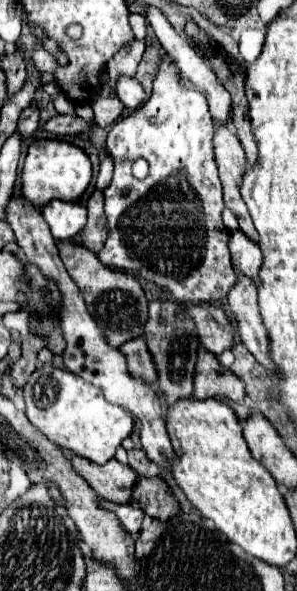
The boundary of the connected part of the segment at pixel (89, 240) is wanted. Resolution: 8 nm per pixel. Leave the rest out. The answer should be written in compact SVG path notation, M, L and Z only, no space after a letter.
M94 189L94 193L90 195L86 207L88 207L88 223L86 223L84 231L82 231L82 239L84 239L84 245L90 251L98 253L104 247L104 241L106 241L106 235L108 235L102 191Z

